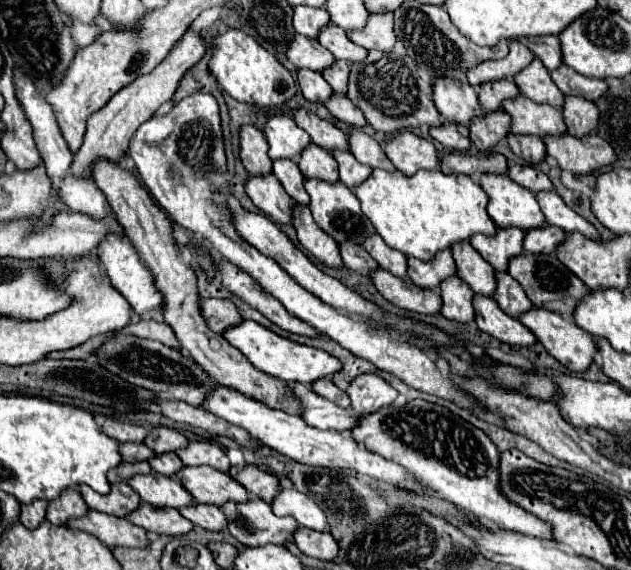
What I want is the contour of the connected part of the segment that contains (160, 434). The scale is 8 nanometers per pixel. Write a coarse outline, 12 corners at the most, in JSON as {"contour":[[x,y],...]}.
{"contour":[[154,427],[144,445],[154,453],[186,447],[186,437],[176,429]]}

